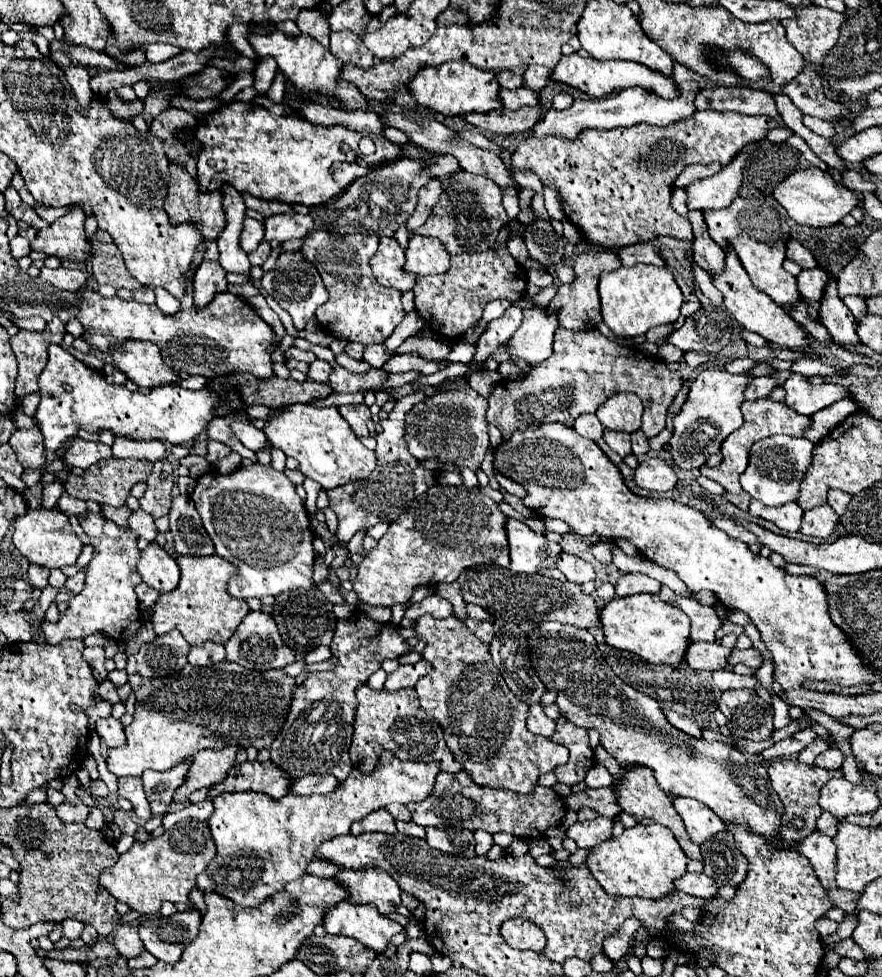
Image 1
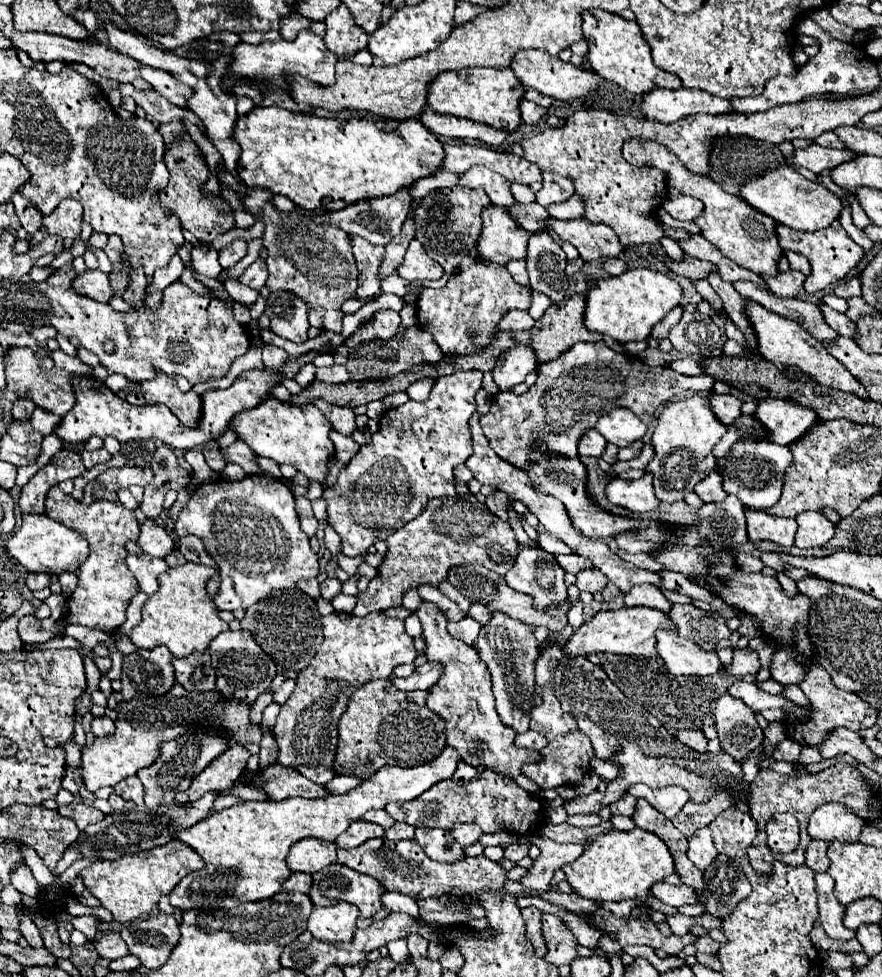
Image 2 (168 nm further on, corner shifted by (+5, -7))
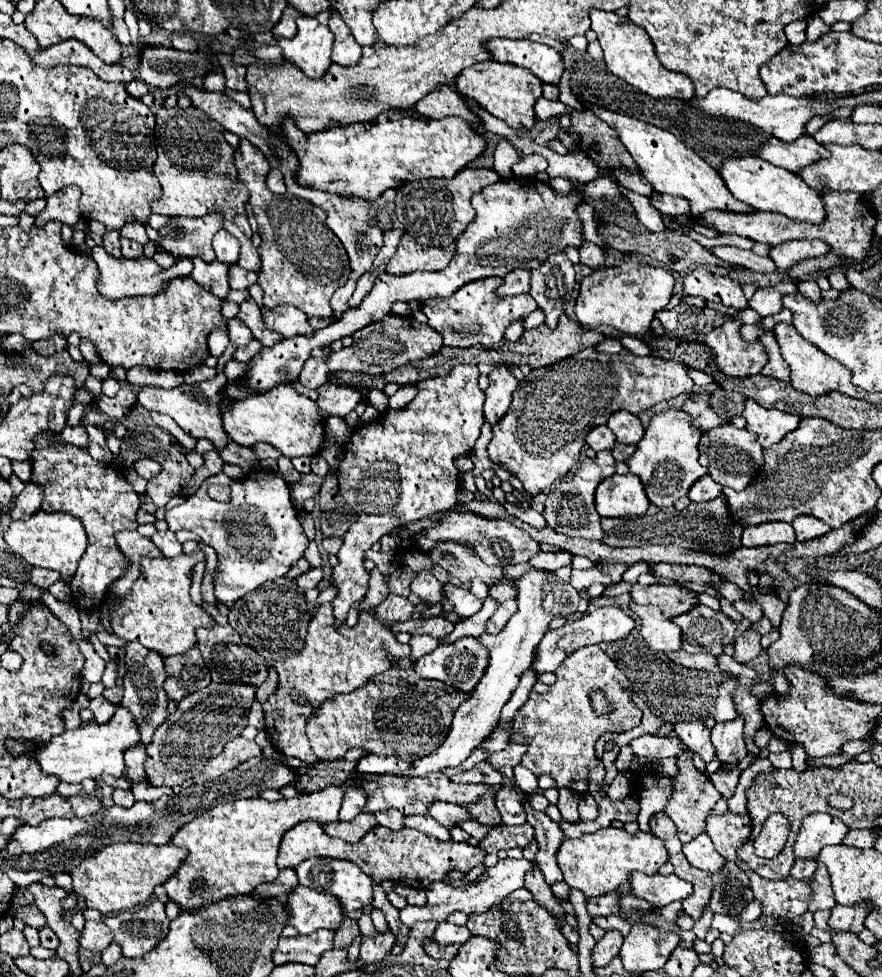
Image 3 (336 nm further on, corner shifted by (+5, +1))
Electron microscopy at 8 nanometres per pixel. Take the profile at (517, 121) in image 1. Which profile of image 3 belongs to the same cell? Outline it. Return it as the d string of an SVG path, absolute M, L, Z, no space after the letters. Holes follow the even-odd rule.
M445 84L431 90L423 100L419 100L419 104L413 106L413 110L417 110L417 114L427 116L427 118L459 116L459 118L475 124L475 126L481 126L479 118L469 110L465 100L453 88L449 88Z

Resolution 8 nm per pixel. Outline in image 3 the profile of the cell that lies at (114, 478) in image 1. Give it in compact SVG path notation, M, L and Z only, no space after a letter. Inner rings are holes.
M139 460L139 462L135 462L135 470L145 480L151 480L161 472L161 464L157 464L155 460Z

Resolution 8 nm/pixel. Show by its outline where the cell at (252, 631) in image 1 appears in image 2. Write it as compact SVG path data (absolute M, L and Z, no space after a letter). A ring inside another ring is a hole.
M227 630L221 632L217 638L209 644L213 668L217 672L217 690L223 692L223 696L237 696L247 702L255 702L255 698L269 688L271 680L277 674L275 662L259 648L259 644L253 640L251 632L247 630Z

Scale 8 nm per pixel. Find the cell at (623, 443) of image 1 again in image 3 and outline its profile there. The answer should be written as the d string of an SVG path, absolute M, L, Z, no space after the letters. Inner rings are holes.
M603 450L597 454L595 460L585 458L571 480L555 484L547 492L547 500L543 502L543 518L549 528L553 528L559 534L565 536L577 536L577 538L589 538L589 540L601 540L603 530L599 524L599 514L595 510L595 488L599 482L603 482L607 476L615 474L615 460L609 450Z

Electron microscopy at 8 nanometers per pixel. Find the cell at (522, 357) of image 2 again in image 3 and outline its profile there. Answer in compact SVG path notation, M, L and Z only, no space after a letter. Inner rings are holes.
M497 368L489 374L489 388L485 390L485 420L495 426L503 414L507 414L507 408L511 404L511 394L517 388L517 378L507 368Z

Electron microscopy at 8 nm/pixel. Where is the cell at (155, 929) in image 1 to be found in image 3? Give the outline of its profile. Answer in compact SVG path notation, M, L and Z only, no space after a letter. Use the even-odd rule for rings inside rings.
M159 900L149 902L139 912L127 910L109 914L105 924L113 932L113 940L121 946L121 954L127 958L139 958L151 952L169 932L169 918L165 916L165 904Z

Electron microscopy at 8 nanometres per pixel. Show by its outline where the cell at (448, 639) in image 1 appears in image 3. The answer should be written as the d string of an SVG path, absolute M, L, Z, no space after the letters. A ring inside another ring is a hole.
M421 570L413 576L411 592L419 594L425 600L431 600L433 604L441 604L443 600L443 584L429 570Z

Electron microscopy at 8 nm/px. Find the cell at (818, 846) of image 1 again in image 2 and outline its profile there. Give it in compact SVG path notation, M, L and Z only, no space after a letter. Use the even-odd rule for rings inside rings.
M827 872L815 874L815 890L817 890L817 906L819 906L819 920L827 936L837 940L855 938L855 930L847 930L843 926L843 912L845 906L833 894L833 880Z

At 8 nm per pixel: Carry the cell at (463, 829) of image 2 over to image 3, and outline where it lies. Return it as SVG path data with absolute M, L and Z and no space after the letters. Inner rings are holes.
M435 800L431 806L429 806L429 814L439 820L443 826L451 828L451 826L457 826L457 822L461 820L469 820L469 812L459 806L459 804L449 804L449 802L439 802Z

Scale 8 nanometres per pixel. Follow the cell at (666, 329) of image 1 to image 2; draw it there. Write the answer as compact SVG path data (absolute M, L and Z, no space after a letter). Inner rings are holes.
M677 306L677 308L673 308L659 324L655 324L653 326L653 332L651 332L651 338L655 340L655 342L661 342L663 338L667 338L669 336L669 332L671 332L671 328L675 328L675 324L679 322L679 318L681 318L681 306Z

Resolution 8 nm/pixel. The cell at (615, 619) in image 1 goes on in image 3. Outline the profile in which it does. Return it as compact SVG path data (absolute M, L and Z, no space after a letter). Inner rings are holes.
M603 606L593 610L591 614L585 614L583 618L575 620L575 622L567 622L565 626L557 628L557 630L547 630L543 640L539 642L537 650L535 650L535 662L533 662L533 672L545 674L545 672L555 672L557 666L575 650L583 648L583 646L591 646L591 644L599 644L599 642L615 642L621 640L625 636L629 636L629 632L635 628L635 620L631 616L627 616L621 608L617 606Z

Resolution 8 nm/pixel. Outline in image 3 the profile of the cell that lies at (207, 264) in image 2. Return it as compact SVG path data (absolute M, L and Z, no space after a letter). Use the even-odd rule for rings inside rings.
M211 212L211 216L203 218L177 216L171 220L175 220L175 226L171 226L167 234L165 226L159 228L159 248L181 248L181 256L201 258L205 262L215 260L211 238L223 226L223 216L219 216L219 212Z

